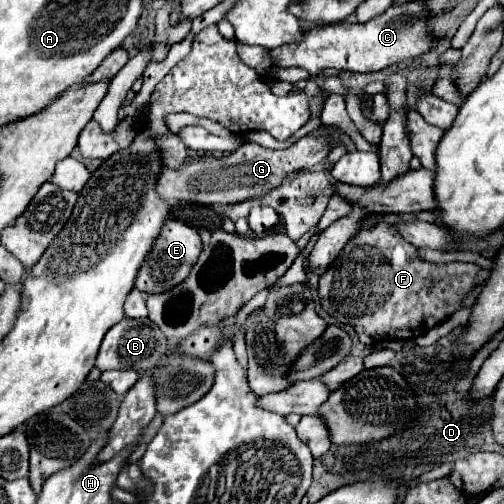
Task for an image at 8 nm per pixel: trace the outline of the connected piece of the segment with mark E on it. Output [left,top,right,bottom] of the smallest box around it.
[136,219,202,293]

